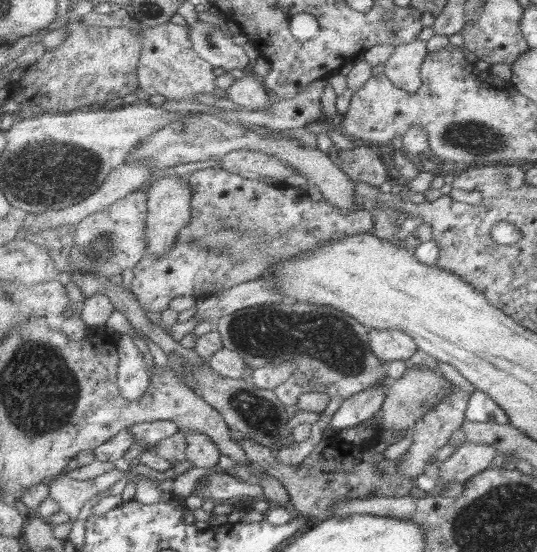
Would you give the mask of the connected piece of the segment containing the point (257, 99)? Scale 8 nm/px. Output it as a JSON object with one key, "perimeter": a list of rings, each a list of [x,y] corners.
{"perimeter":[[[248,72],[247,76],[234,80],[225,89],[230,101],[248,108],[251,111],[259,111],[272,104],[273,94],[265,87],[261,79]]]}

